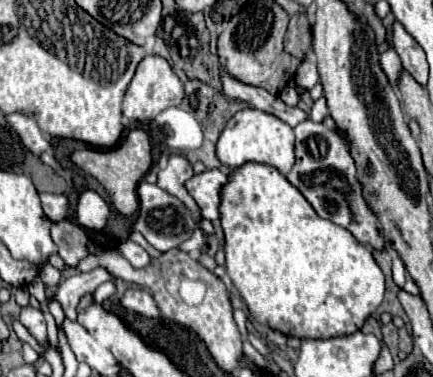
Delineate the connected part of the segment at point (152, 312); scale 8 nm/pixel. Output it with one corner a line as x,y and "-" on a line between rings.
131,288
125,292
121,304
127,308
127,310
133,310
141,316
147,316
147,318
159,318
159,308
157,304
153,302
151,294
147,290
141,290
141,288

